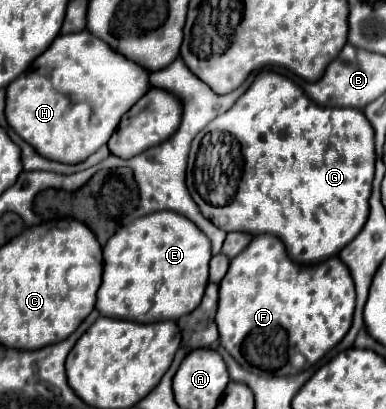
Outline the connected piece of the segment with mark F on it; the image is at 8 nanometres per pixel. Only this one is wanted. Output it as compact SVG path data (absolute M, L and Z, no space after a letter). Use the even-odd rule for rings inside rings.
M262 233L256 235L250 245L230 261L230 269L220 281L220 303L216 323L220 341L226 351L246 369L258 369L272 375L294 375L320 357L324 357L350 329L352 313L356 305L354 281L340 257L328 257L314 265L302 265L288 259L286 249L278 237Z

